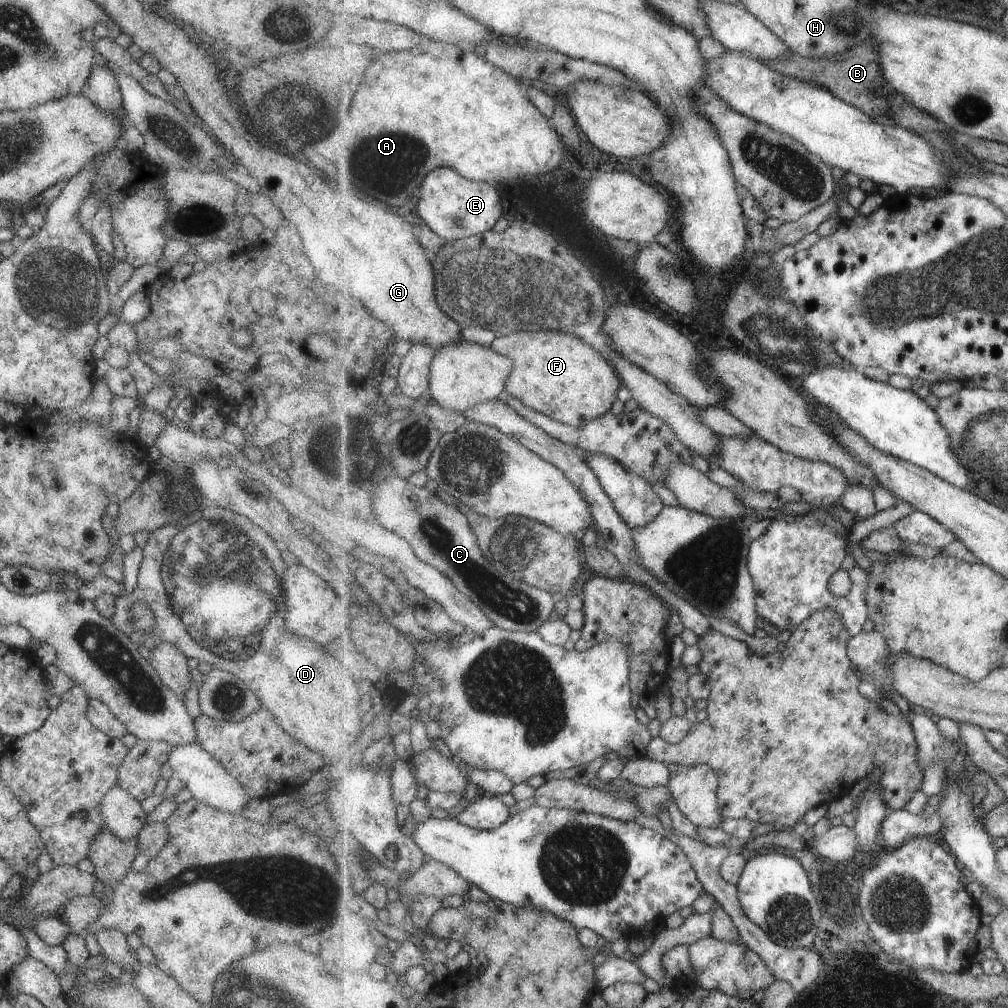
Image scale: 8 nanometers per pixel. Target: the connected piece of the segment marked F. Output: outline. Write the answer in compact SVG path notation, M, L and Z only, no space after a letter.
M514 331L508 335L497 336L490 346L515 362L515 368L507 378L506 391L523 400L525 406L553 417L563 424L583 428L586 423L607 414L618 398L622 382L621 378L618 378L615 366L607 360L605 354L602 356L589 342L583 342L583 338L569 331Z

